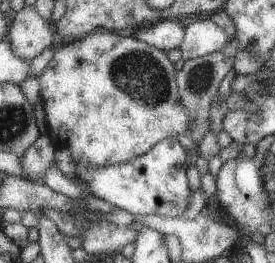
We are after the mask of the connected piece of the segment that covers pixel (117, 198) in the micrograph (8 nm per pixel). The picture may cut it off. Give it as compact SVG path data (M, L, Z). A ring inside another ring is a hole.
M169 137L157 142L149 152L123 164L91 166L91 168L83 168L81 164L75 164L75 176L78 180L75 185L79 188L85 186L93 196L119 209L125 209L132 215L157 214L157 216L175 218L187 210L191 199L187 168L187 150L176 137Z

